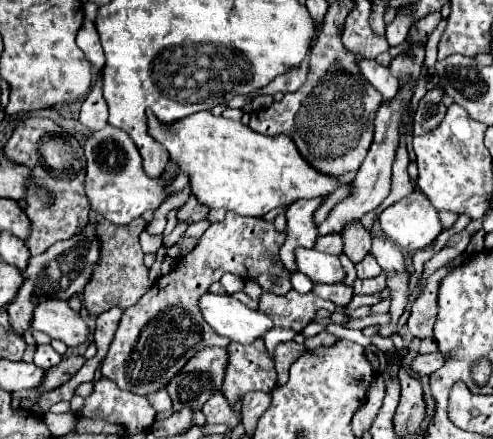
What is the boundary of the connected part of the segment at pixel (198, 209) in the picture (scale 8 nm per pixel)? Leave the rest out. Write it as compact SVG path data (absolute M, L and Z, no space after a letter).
M189 198L189 202L179 210L179 220L185 220L187 224L193 224L193 222L201 220L205 212L207 212L205 206L201 206L195 198Z

